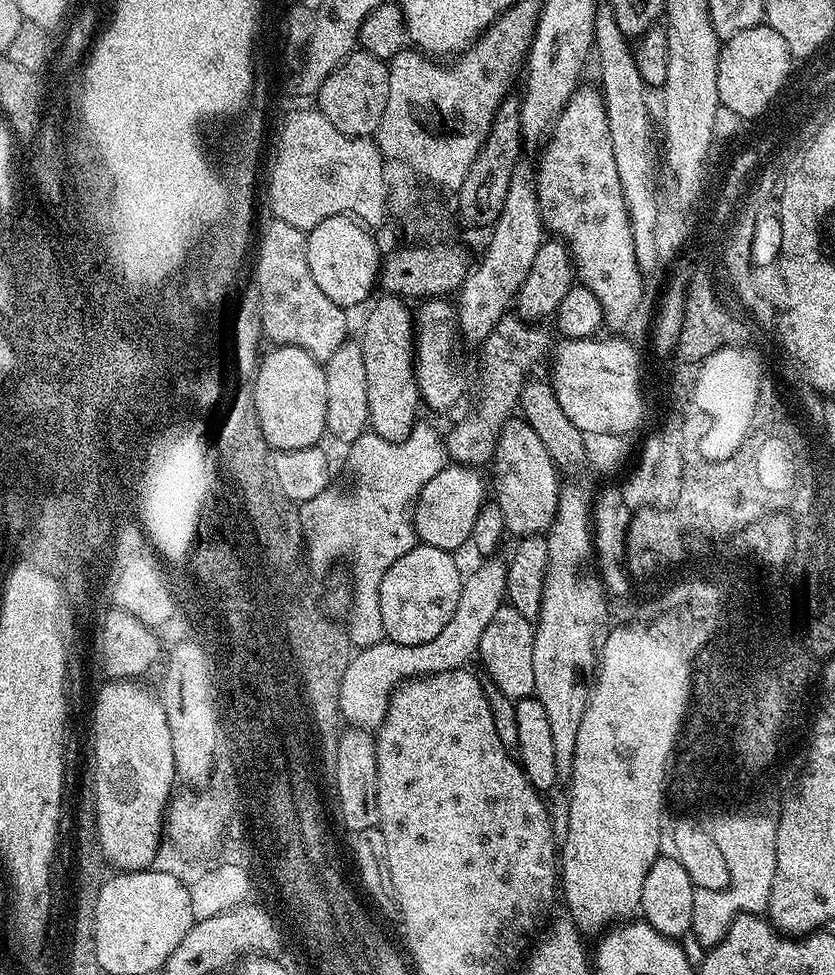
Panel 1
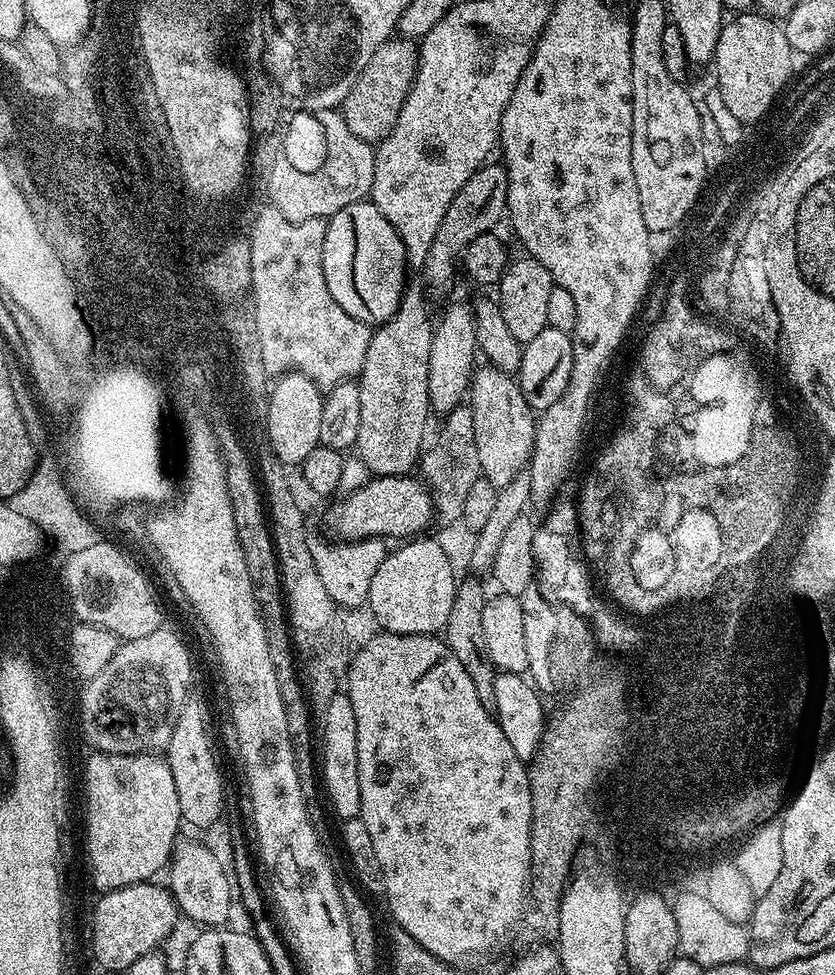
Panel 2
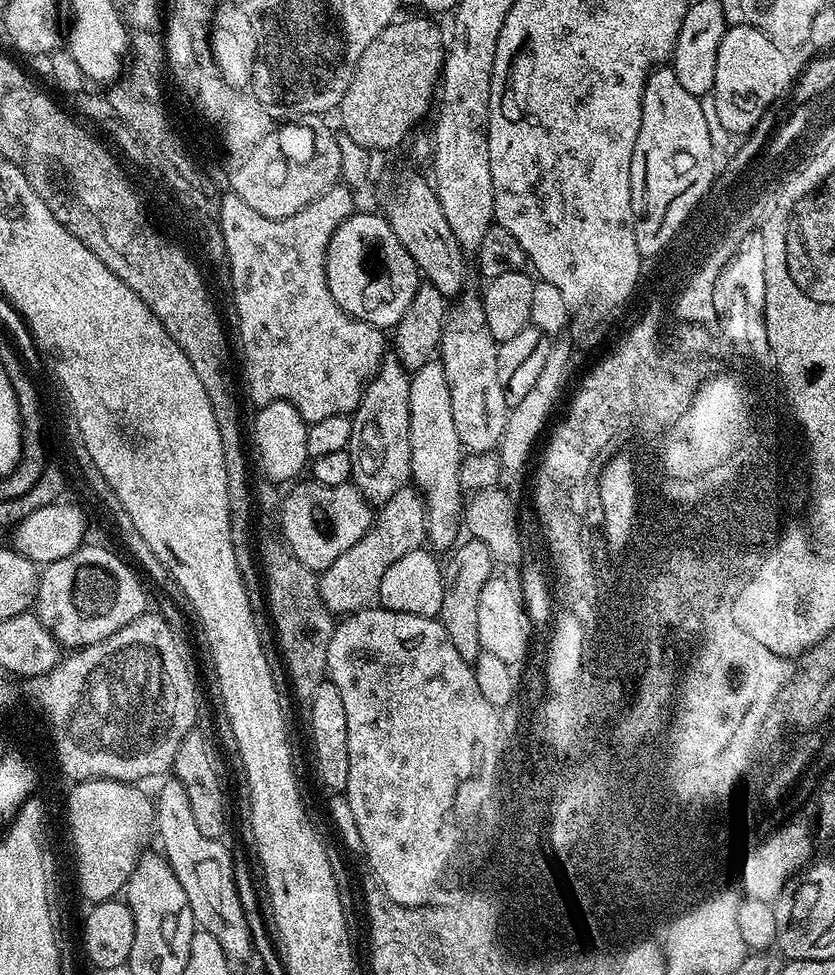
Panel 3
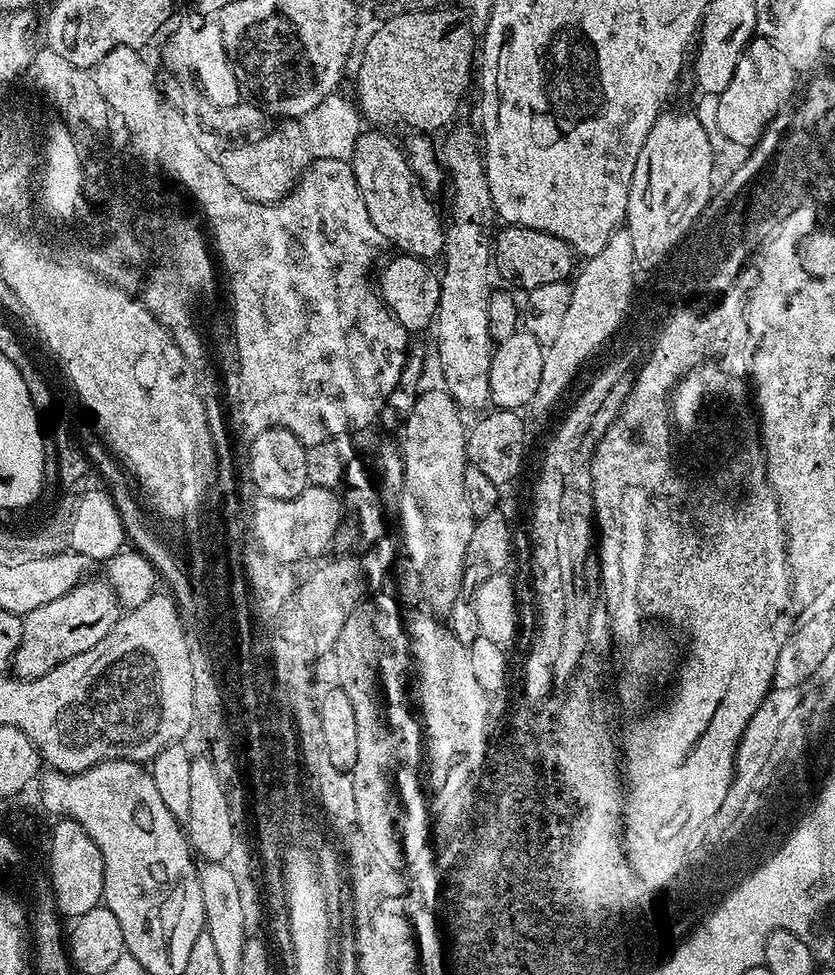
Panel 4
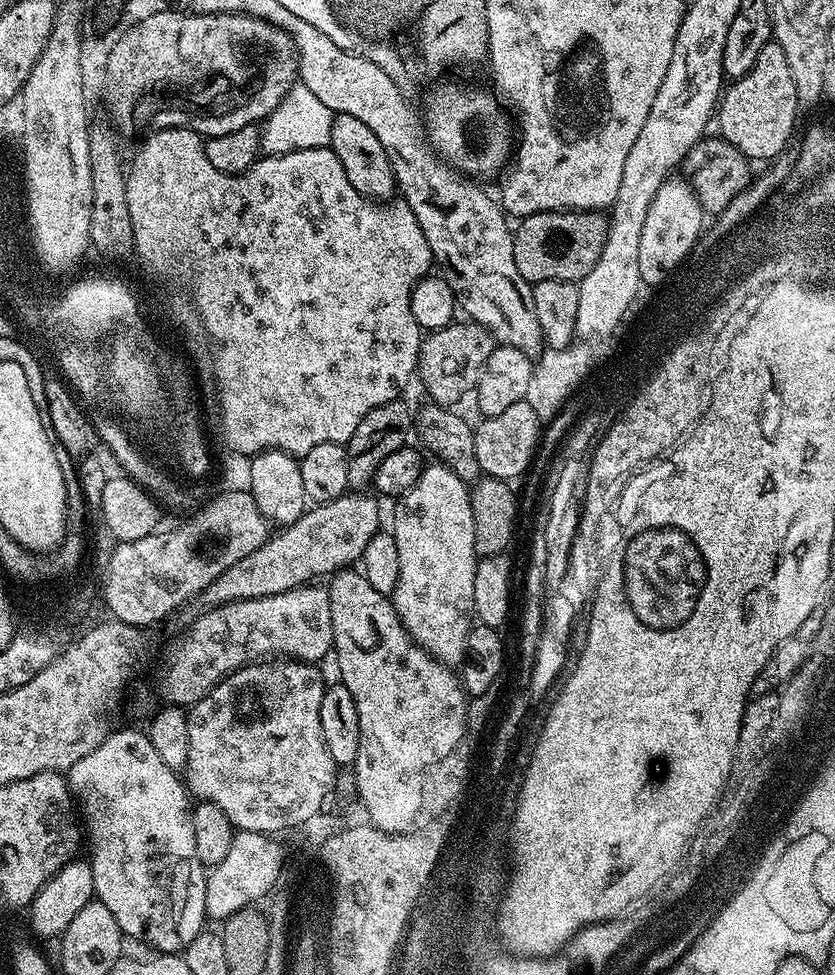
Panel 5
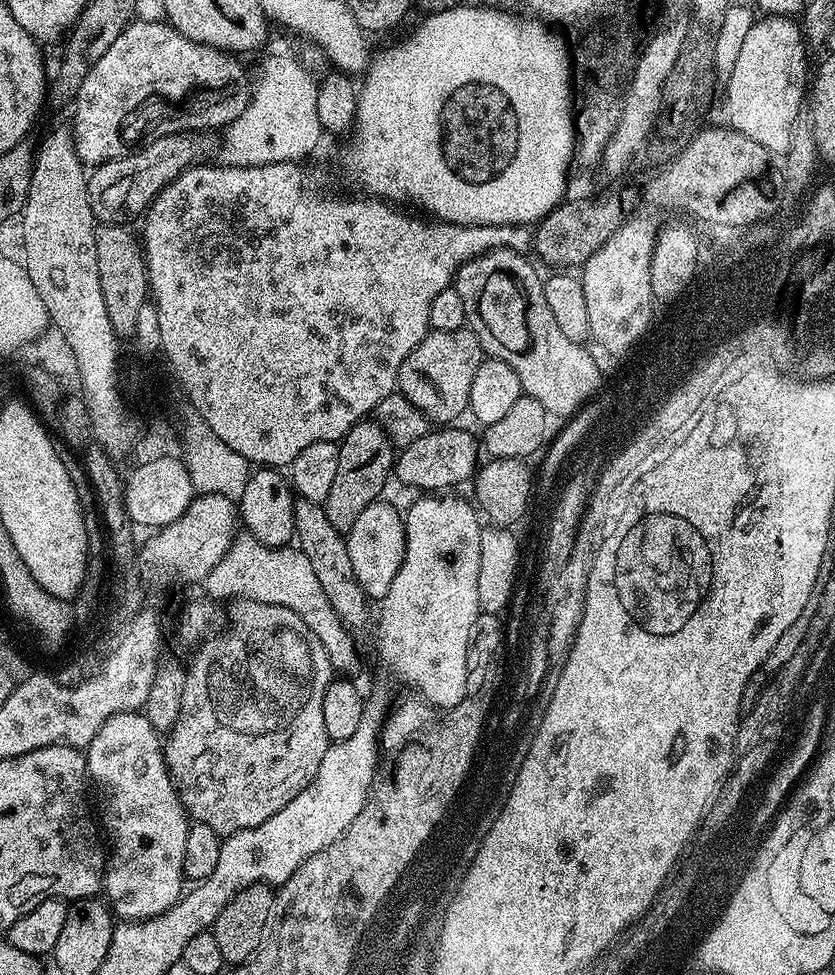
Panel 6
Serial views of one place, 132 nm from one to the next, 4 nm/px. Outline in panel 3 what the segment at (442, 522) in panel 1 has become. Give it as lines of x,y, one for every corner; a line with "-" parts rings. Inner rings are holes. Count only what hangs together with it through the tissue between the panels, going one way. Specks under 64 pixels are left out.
297,483
297,488
289,496
287,493
283,497
280,506
280,531
298,562
319,574
330,566
330,562
336,561
341,554
346,554
346,550
350,550
350,546
358,542
358,538
371,530
374,508
356,489
355,483
338,486
307,483

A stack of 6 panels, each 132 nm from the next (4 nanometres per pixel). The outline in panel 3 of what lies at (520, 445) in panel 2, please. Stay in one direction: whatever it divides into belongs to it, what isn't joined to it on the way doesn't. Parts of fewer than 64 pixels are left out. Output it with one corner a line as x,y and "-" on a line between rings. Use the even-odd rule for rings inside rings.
471,290
465,291
463,294
455,297
454,303
449,307
448,317
444,319
444,333
440,339
438,359
446,370
446,382
450,382
450,406
454,410
454,430
458,430
458,438
460,439
461,445
463,445
469,453
491,452
499,449
500,440
504,437
504,431
506,430
506,422
508,421
508,414
510,411
510,401
504,396
502,382
498,382
498,345
494,338
494,334
490,334
490,325
486,323
486,310
484,309
483,299
481,299
477,293
475,296

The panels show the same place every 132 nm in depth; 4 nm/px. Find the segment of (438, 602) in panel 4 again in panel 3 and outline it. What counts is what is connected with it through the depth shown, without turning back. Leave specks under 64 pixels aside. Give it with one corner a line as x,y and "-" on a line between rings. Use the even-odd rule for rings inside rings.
439,359
426,362
426,366
415,369
410,376
410,454
411,483
424,498
424,509
428,512
428,540
433,544
431,547
451,549
457,543
456,531
462,528
462,445
458,430
454,430
450,382
446,382
446,370

